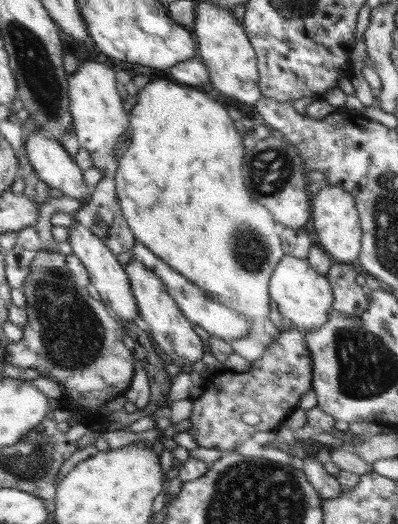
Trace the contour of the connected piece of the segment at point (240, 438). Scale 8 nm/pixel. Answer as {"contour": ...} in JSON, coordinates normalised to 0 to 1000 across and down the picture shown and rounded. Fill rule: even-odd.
{"contour":[[[739,628],[709,634],[663,670],[656,685],[628,691],[623,710],[563,706],[520,721],[510,752],[480,763],[482,813],[472,826],[492,840],[490,851],[545,855],[563,865],[588,863],[633,828],[706,815],[726,784],[746,777],[756,758],[784,740],[781,674],[769,662],[764,641],[766,635]],[[613,786],[641,786],[653,805],[643,811],[616,809],[606,802]]]}

